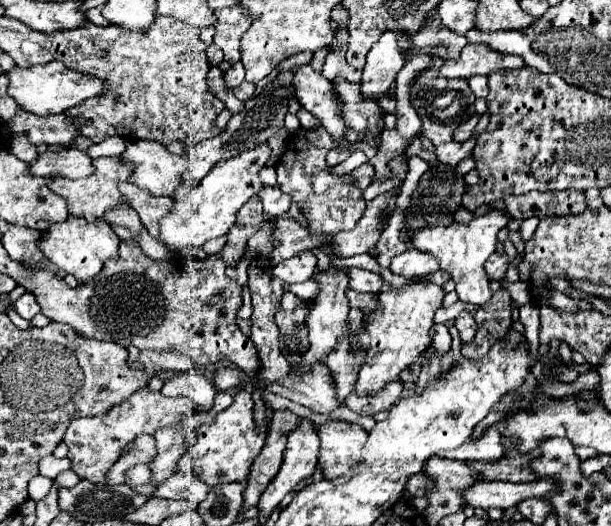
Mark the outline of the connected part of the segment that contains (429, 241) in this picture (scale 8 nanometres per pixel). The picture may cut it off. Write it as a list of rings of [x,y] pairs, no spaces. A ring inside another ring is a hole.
[[[489,210],[485,216],[473,218],[467,224],[425,226],[423,230],[415,230],[411,236],[411,246],[423,252],[431,252],[439,260],[441,270],[449,272],[451,280],[457,284],[455,292],[461,302],[471,302],[475,306],[481,306],[491,298],[487,274],[483,274],[483,264],[495,252],[497,234],[501,228],[507,226],[507,222],[509,216],[505,210]]]

